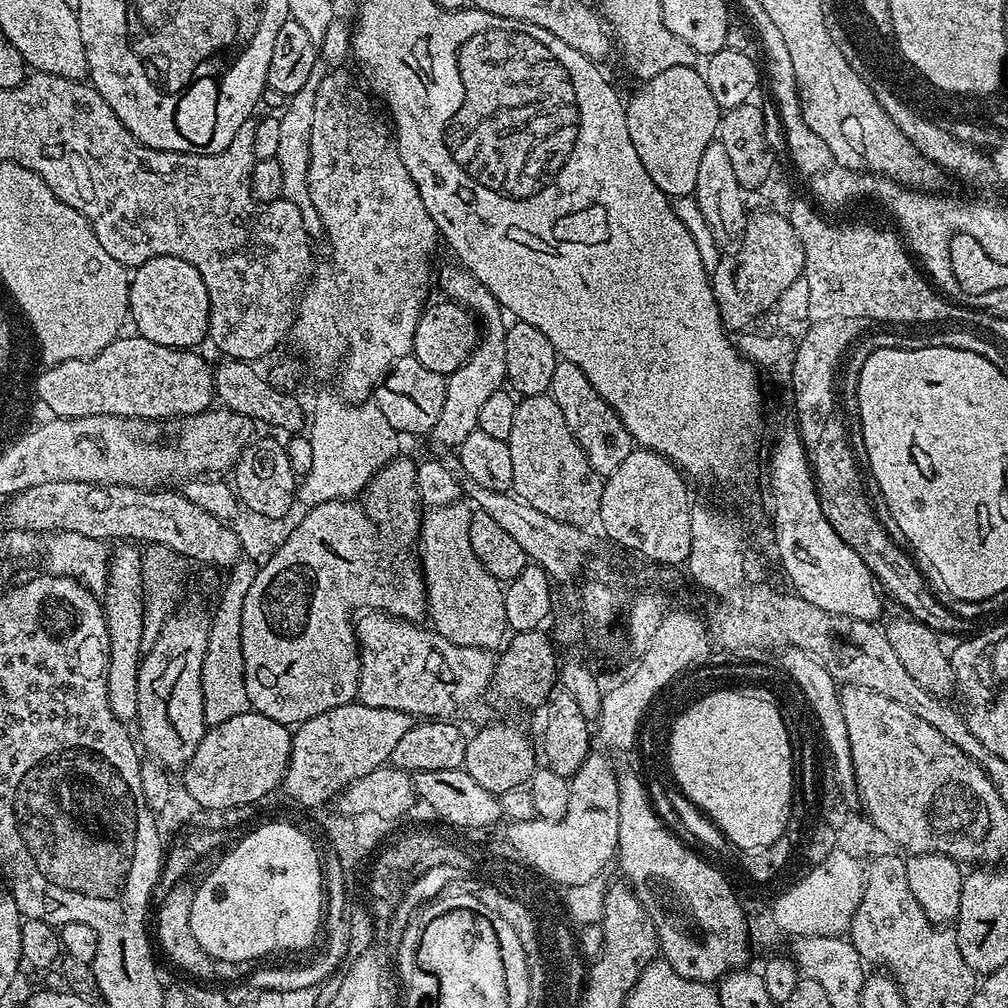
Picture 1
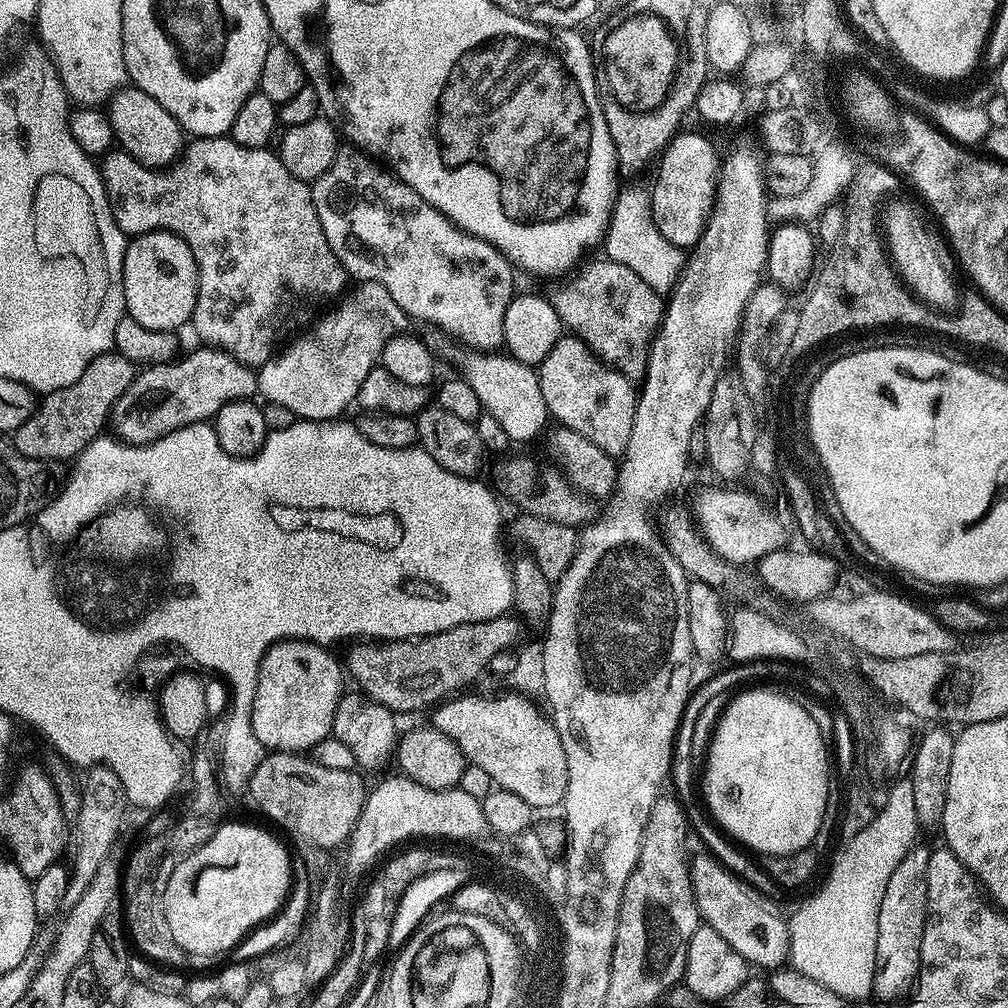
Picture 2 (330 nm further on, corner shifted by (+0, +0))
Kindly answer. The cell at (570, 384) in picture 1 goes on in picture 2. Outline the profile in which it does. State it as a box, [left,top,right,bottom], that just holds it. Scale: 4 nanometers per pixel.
[538,334,638,457]

